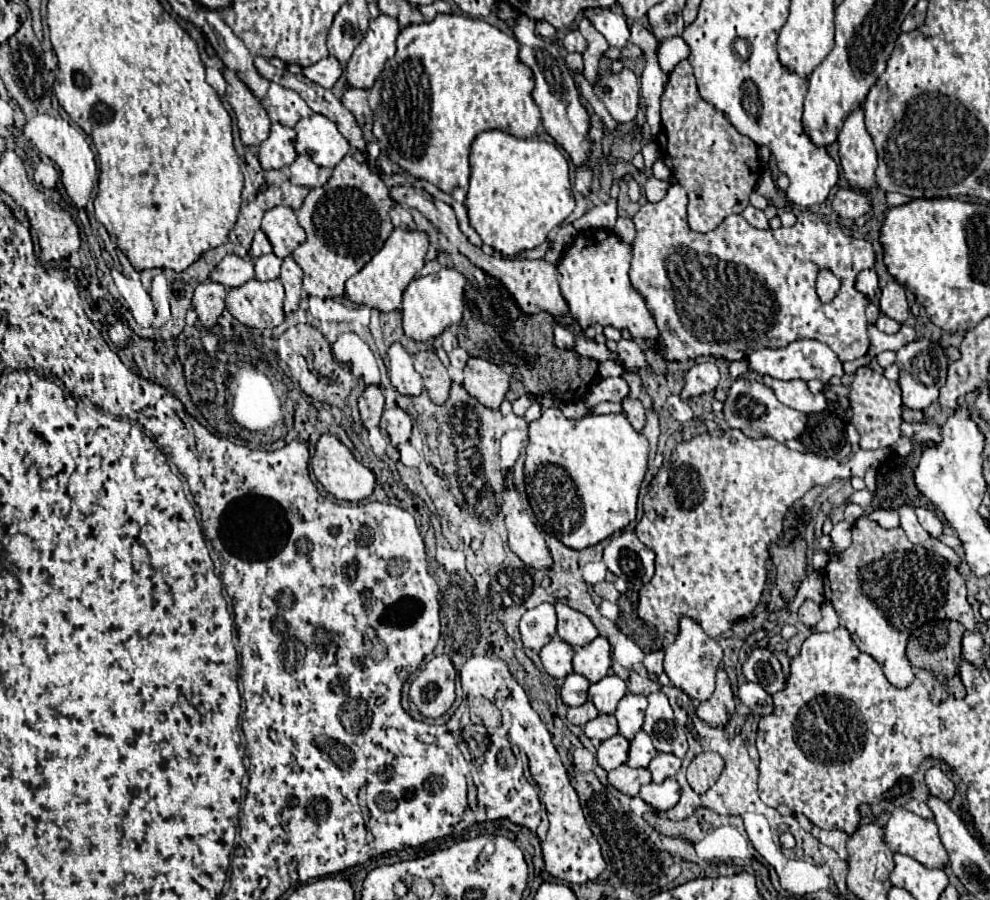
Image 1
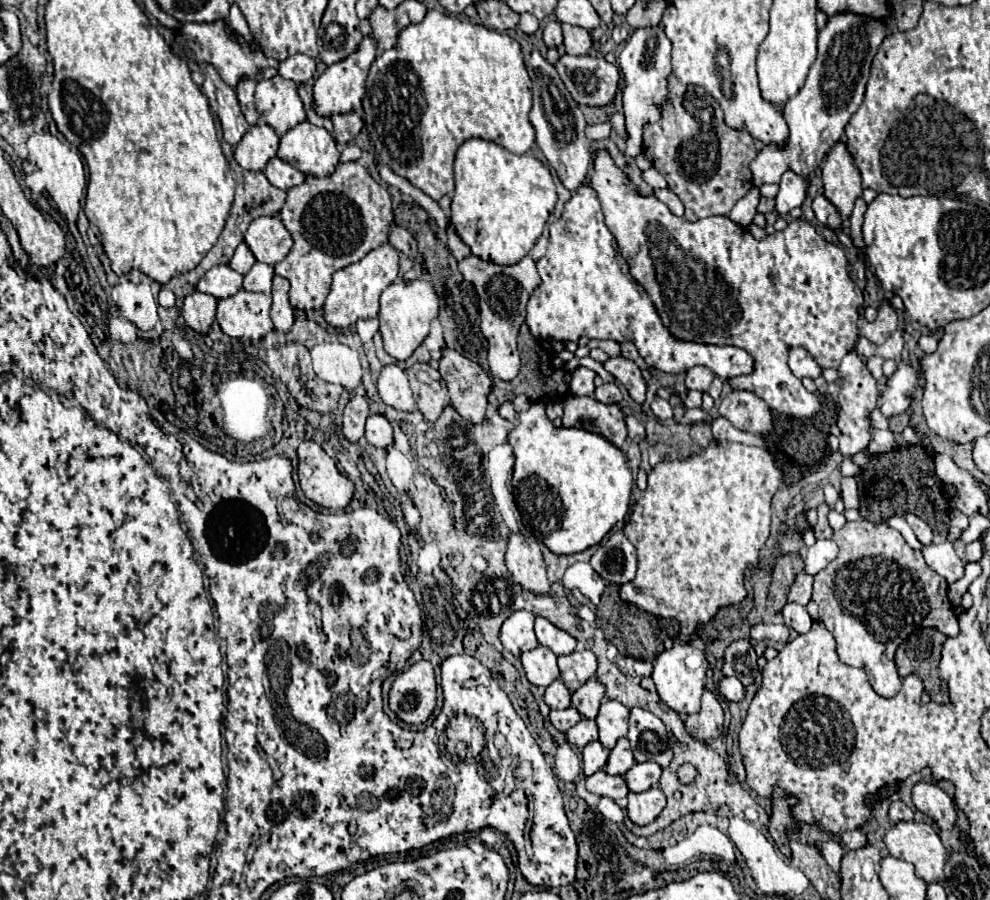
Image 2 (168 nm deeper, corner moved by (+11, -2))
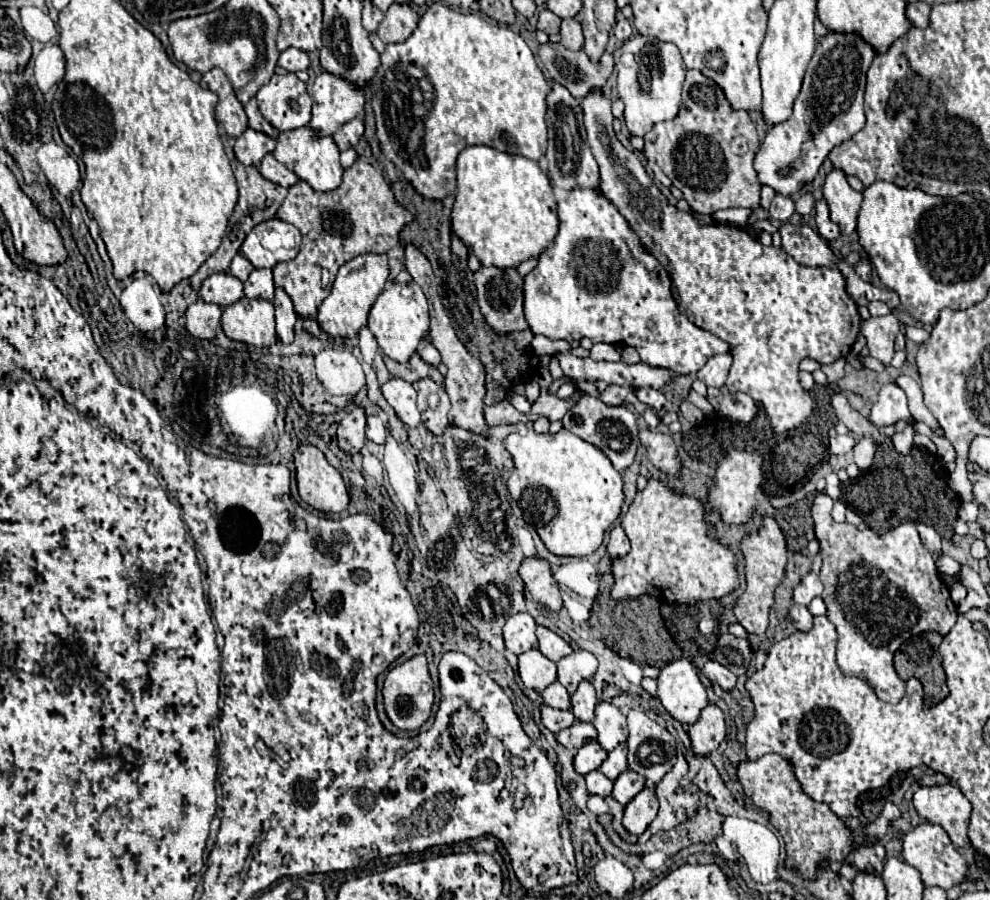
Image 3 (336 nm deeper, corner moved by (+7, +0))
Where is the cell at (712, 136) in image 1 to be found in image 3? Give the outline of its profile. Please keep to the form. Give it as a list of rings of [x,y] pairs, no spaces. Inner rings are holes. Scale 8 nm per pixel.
[[[689,70],[683,82],[683,106],[679,114],[669,120],[655,124],[651,132],[645,134],[645,156],[655,160],[655,164],[671,178],[673,186],[683,192],[691,210],[697,214],[715,214],[725,208],[759,208],[757,172],[753,168],[753,158],[759,150],[757,130],[743,110],[733,110],[723,94],[723,90],[697,70]],[[733,138],[745,138],[747,152],[737,156],[731,152]]]

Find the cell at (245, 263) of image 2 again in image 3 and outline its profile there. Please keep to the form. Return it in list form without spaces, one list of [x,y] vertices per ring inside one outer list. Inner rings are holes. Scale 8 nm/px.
[[[239,252],[239,254],[233,258],[233,262],[231,262],[231,270],[229,270],[229,272],[245,282],[245,278],[251,274],[251,270],[253,270],[253,264]]]

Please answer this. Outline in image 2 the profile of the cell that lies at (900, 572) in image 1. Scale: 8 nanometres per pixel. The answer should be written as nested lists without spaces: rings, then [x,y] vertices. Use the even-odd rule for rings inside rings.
[[[867,520],[847,522],[833,534],[839,546],[837,558],[819,574],[815,574],[813,600],[819,604],[819,620],[833,632],[837,640],[839,660],[847,666],[863,668],[873,690],[883,698],[893,698],[901,690],[901,676],[897,674],[893,656],[897,646],[917,628],[937,628],[945,636],[957,636],[959,624],[953,604],[947,598],[945,580],[933,572],[919,550],[913,550],[905,538],[887,524],[871,524]]]

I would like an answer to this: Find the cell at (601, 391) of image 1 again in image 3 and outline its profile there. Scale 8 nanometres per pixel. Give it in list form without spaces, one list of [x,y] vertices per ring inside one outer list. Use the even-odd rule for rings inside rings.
[[[607,386],[603,392],[601,392],[601,400],[605,402],[605,404],[609,404],[609,406],[619,406],[619,404],[623,404],[623,400],[625,400],[625,396],[631,392],[631,388],[629,386]]]

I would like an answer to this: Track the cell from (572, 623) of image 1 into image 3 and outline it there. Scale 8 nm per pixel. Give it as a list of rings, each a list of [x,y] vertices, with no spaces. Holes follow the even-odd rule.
[[[537,626],[537,638],[539,638],[539,650],[553,662],[557,662],[563,656],[569,656],[573,652],[569,642],[565,642],[559,634],[555,634],[553,630],[549,630],[545,626]]]

